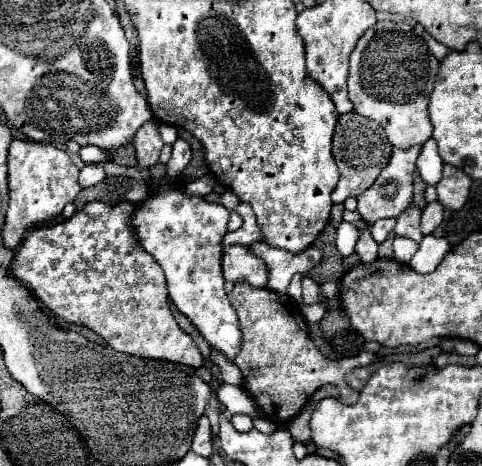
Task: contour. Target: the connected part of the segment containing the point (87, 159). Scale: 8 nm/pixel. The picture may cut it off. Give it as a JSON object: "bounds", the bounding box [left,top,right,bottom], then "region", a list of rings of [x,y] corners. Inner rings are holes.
{"bounds":[81,146,109,164],"region":[[[81,146],[81,158],[85,164],[103,164],[103,162],[109,162],[105,156],[103,156],[103,150],[97,148],[97,146]]]}

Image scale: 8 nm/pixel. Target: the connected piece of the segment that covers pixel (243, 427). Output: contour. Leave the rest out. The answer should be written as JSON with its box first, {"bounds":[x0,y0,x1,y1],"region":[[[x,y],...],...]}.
{"bounds":[231,414,253,432],"region":[[[235,414],[231,418],[231,422],[233,422],[237,432],[249,432],[249,430],[253,430],[253,418],[247,416],[247,414]]]}

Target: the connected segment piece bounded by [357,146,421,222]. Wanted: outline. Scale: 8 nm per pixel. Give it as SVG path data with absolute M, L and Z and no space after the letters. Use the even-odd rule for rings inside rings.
M411 146L409 150L395 148L391 162L383 168L379 178L371 186L371 190L365 190L357 198L357 202L359 202L357 212L363 218L367 218L367 222L375 222L377 218L397 218L409 206L409 202L413 198L413 172L415 172L415 162L417 162L419 152L421 152L421 146Z

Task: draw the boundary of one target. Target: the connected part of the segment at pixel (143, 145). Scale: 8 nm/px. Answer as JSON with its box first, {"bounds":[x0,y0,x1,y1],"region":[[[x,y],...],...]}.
{"bounds":[135,118,163,168],"region":[[[151,118],[149,122],[145,122],[139,132],[135,134],[135,150],[137,150],[137,160],[139,160],[139,168],[149,168],[159,160],[161,148],[163,148],[163,140],[159,136],[159,122],[155,118]]]}

